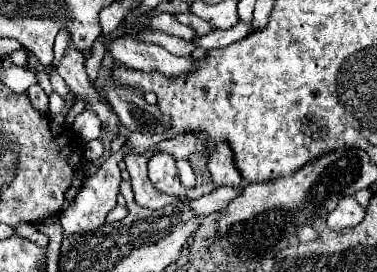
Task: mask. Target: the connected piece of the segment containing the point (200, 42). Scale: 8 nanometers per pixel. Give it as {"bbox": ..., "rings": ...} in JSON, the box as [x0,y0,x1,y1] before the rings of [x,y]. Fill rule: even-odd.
{"bbox":[195,21,251,50],"rings":[[[239,21],[235,27],[225,29],[225,31],[213,31],[209,35],[203,35],[199,39],[195,39],[197,47],[204,47],[206,50],[213,48],[223,48],[225,45],[231,45],[243,37],[247,37],[251,33],[251,27],[245,25],[243,21]]]}

